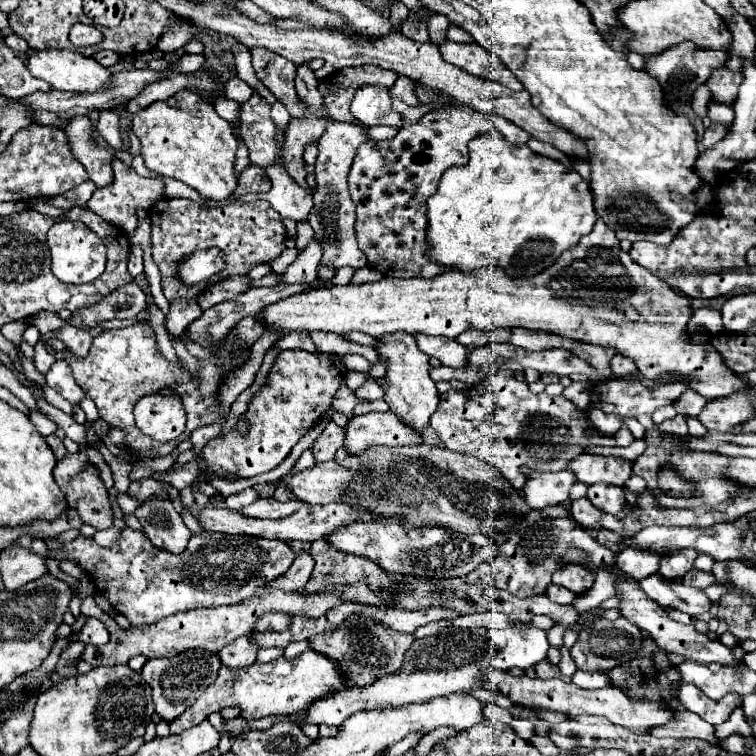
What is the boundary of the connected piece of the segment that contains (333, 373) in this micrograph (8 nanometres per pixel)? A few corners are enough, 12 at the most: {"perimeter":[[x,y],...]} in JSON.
{"perimeter":[[284,350],[244,418],[204,446],[214,476],[274,470],[364,356]]}

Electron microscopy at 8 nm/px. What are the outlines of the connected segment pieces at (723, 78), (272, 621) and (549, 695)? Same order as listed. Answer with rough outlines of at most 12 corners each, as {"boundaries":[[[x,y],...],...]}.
{"boundaries":[[[714,70],[706,84],[714,100],[732,102],[742,82],[740,72]],[[280,612],[262,614],[256,632],[286,630],[290,616]],[[488,670],[484,682],[514,704],[558,714],[604,716],[648,734],[672,710],[634,702],[612,686],[516,678]]]}

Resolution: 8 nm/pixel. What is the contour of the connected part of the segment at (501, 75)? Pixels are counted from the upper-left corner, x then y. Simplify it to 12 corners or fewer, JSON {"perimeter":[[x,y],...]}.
{"perimeter":[[444,40],[440,54],[468,74],[522,90],[516,76],[476,42]]}

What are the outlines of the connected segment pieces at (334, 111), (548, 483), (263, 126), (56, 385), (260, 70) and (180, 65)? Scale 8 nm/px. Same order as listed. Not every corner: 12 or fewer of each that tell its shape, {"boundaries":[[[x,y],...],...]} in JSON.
{"boundaries":[[[344,68],[320,82],[332,120],[358,124],[350,102],[358,86],[394,86],[396,72]],[[524,470],[520,494],[534,510],[564,504],[570,470]],[[254,94],[240,106],[240,134],[250,162],[278,158],[270,104]],[[56,360],[44,374],[46,386],[78,404],[84,392],[66,360]],[[250,48],[256,78],[302,118],[296,66],[264,48]],[[184,54],[174,62],[178,72],[196,72],[204,54]]]}

